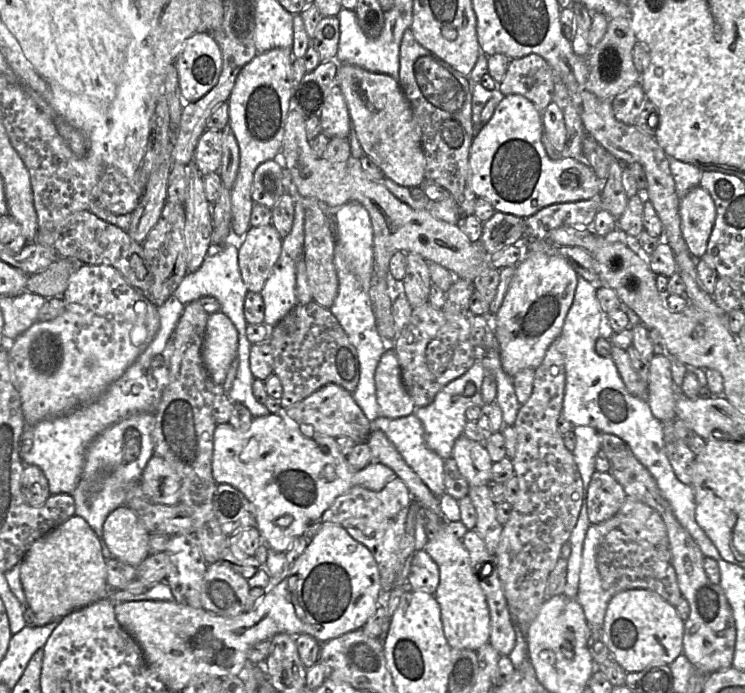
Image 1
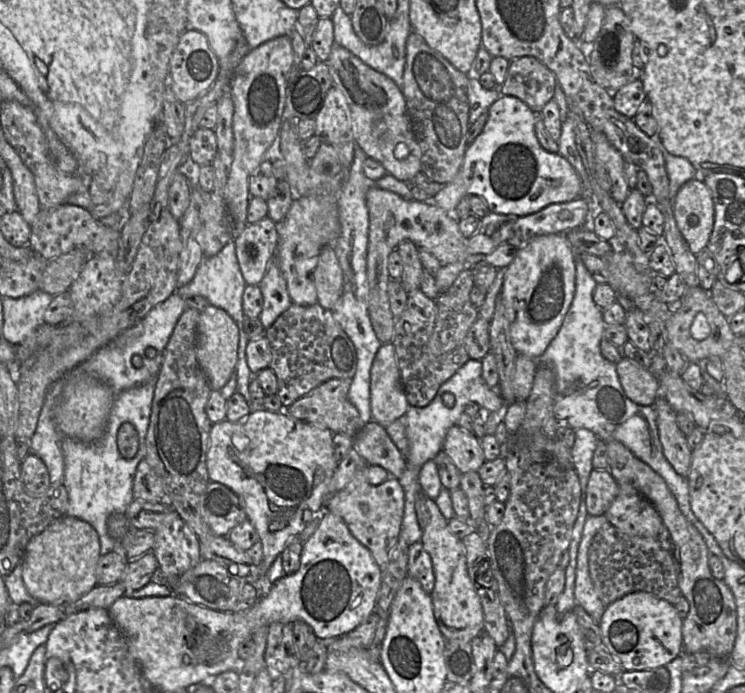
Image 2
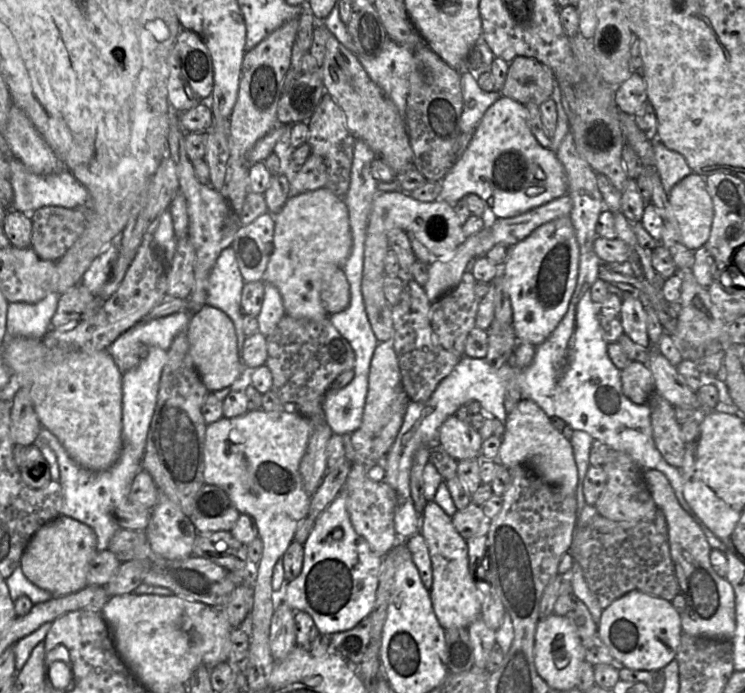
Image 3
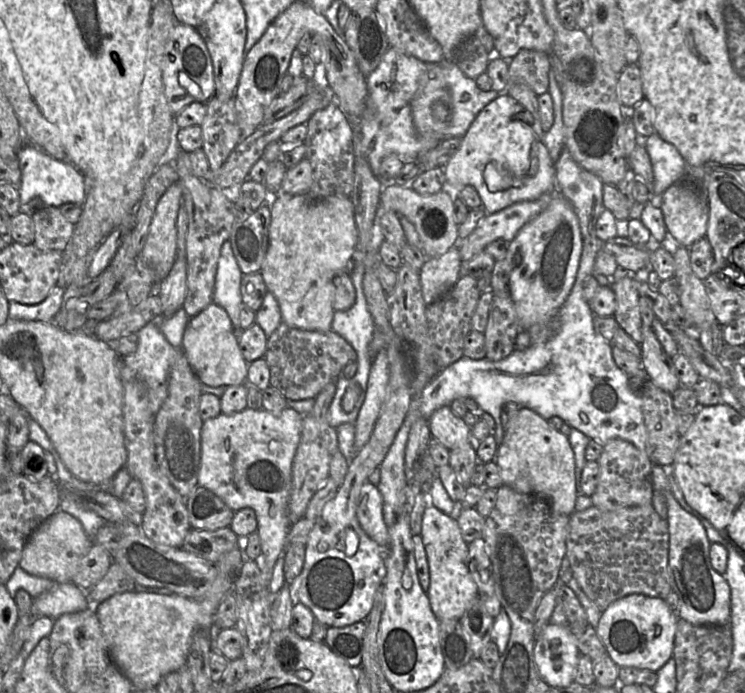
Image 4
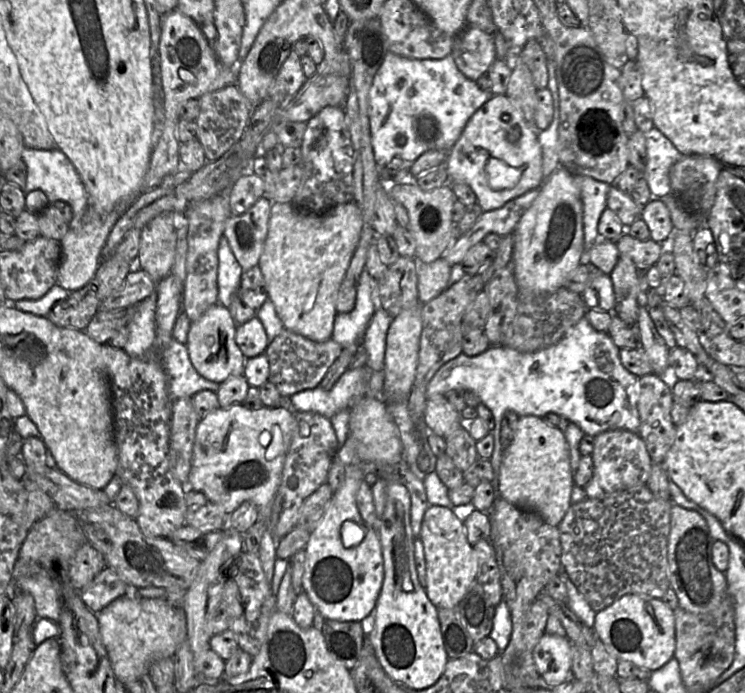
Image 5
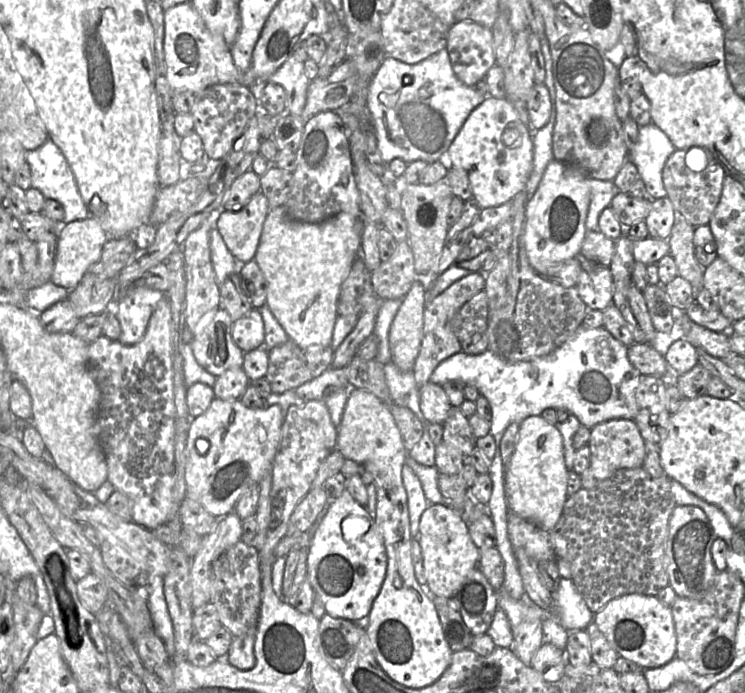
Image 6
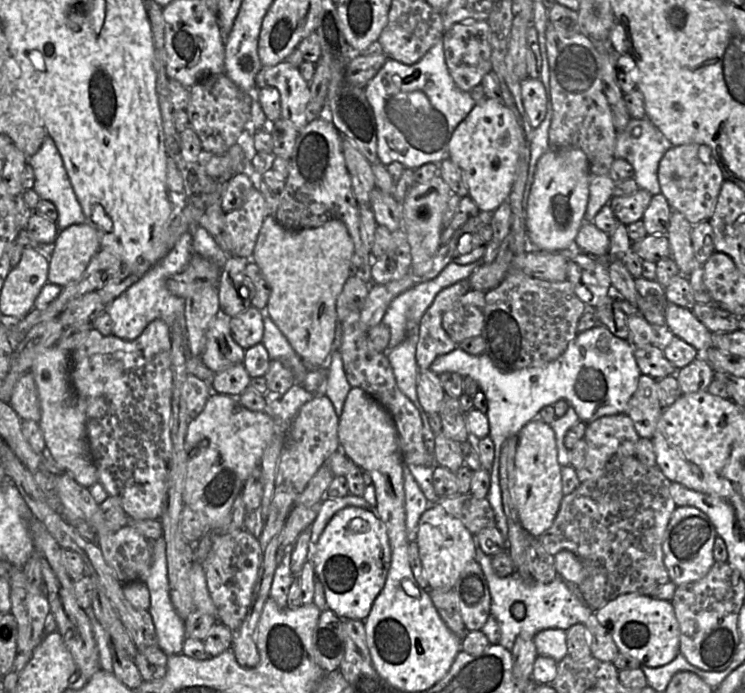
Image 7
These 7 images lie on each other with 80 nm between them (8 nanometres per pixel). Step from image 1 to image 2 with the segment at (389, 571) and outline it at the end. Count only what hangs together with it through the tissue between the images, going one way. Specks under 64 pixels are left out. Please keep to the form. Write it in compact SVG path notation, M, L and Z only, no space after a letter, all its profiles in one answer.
M368 465L359 467L349 483L328 499L324 511L343 519L352 535L371 552L383 573L391 552L400 538L404 514L404 490L395 477L389 477L379 485L370 484L366 478Z

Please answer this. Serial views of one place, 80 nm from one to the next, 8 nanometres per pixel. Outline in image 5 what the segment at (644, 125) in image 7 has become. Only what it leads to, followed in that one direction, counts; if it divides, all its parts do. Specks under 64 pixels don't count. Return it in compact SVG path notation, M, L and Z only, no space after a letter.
M655 127L644 133L644 137L647 161L642 177L653 198L663 198L672 193L669 171L684 155Z

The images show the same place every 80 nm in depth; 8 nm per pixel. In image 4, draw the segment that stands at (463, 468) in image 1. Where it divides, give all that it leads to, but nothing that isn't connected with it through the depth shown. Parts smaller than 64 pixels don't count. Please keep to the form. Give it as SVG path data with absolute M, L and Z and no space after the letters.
M450 406L437 409L430 416L428 424L432 437L448 450L476 444L471 437L471 427L456 416Z

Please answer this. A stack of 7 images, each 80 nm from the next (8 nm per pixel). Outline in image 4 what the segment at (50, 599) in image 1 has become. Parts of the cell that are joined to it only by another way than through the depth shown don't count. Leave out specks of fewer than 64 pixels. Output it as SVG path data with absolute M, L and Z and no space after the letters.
M58 509L32 532L22 551L19 565L31 575L45 577L57 583L71 582L92 543L79 520Z

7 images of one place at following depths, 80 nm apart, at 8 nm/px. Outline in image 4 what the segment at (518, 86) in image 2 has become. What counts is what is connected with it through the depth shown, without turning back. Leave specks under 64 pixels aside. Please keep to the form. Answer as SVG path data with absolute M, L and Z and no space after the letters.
M523 49L508 61L509 84L523 84L529 87L537 96L548 93L549 54Z

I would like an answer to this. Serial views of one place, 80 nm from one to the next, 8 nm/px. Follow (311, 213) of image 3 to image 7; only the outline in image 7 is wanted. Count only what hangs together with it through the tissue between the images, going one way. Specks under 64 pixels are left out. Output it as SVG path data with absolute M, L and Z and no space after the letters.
M274 215L266 216L259 231L251 256L270 286L265 313L286 337L298 356L311 368L323 367L330 358L335 338L337 318L336 301L350 275L354 244L345 224L333 219L322 226L299 230L282 227Z

